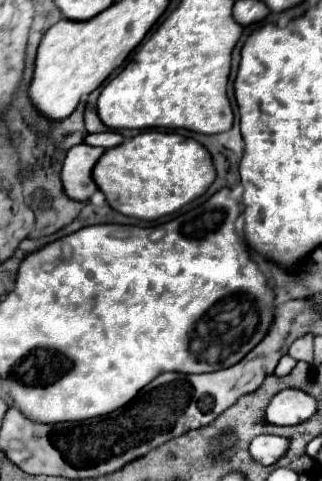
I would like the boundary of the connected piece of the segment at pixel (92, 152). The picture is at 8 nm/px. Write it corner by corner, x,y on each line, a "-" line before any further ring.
80,143
68,151
62,167
62,181
66,185
66,193
70,193
76,201
88,201
98,191
98,185
92,179
92,169
102,153
102,147
86,143

